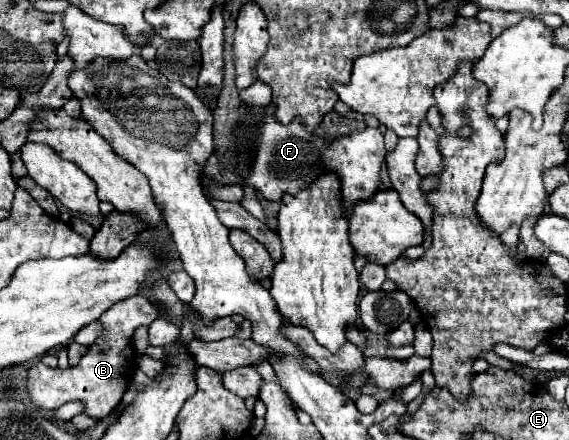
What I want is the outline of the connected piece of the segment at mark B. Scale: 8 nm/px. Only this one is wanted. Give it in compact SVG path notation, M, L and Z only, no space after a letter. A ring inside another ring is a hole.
M137 294L113 304L113 308L109 308L99 318L99 324L103 328L101 336L89 346L89 352L81 358L77 366L61 370L61 368L49 368L43 362L37 362L29 370L27 384L29 384L33 406L43 410L55 410L67 402L83 400L85 414L95 418L109 416L111 410L121 402L127 386L131 384L137 372L137 352L133 348L133 332L139 326L149 326L159 316L161 316L161 306L147 296Z

